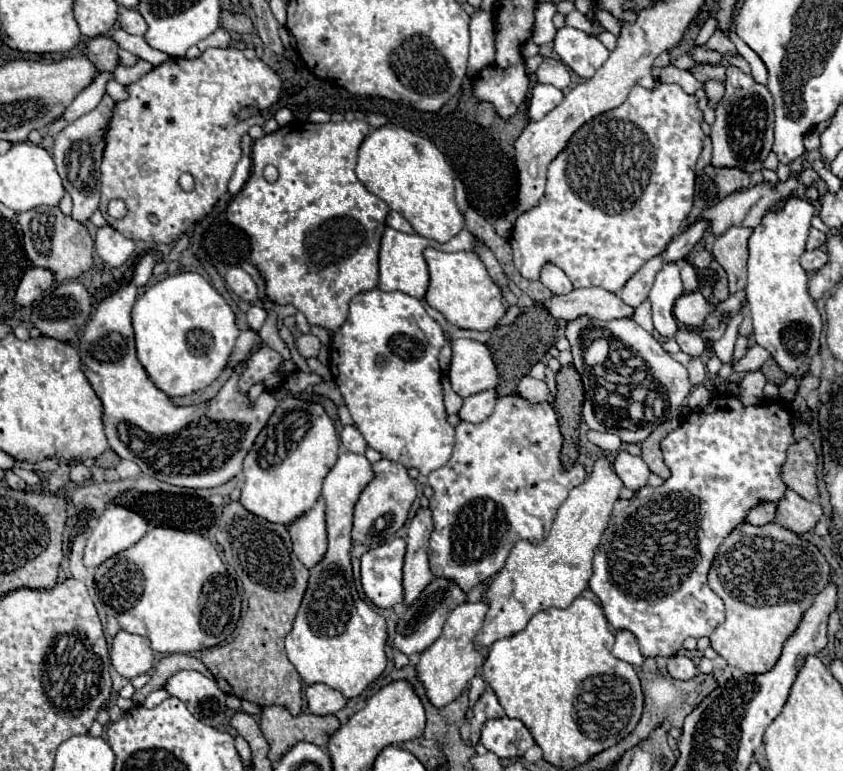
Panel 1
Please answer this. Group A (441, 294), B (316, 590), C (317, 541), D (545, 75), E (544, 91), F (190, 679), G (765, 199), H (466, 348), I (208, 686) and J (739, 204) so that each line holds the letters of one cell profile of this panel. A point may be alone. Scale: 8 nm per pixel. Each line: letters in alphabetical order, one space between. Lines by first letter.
A
B
C
D
E
F I
G J
H

